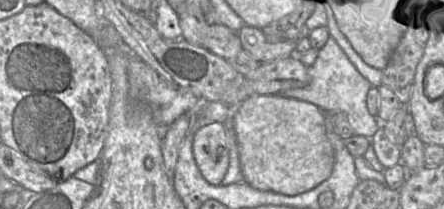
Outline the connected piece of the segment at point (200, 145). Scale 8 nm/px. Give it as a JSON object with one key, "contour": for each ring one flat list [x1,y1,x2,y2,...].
{"contour":[[213,122,197,129,192,150,203,178,212,185,221,185,229,165,229,149,223,123]]}

